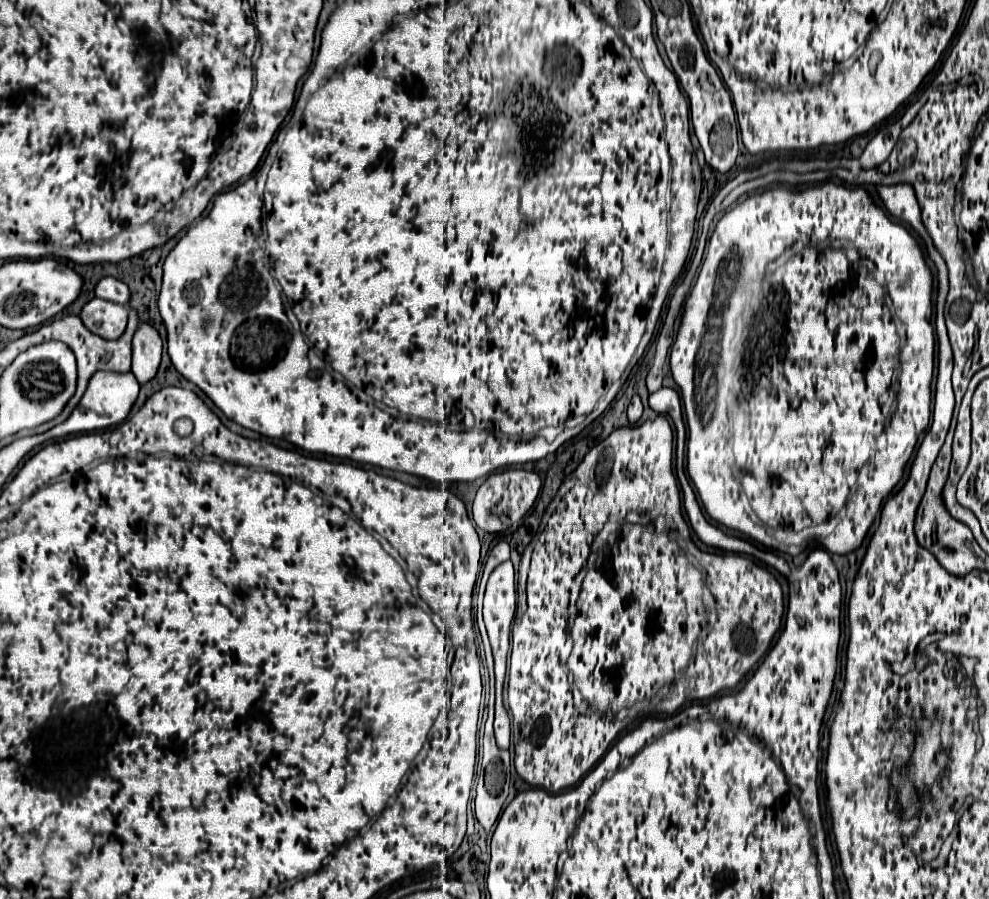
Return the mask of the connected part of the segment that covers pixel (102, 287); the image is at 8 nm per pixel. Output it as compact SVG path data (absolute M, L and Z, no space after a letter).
M103 277L95 285L95 297L107 299L107 301L113 301L119 305L127 305L129 303L129 287L115 277Z

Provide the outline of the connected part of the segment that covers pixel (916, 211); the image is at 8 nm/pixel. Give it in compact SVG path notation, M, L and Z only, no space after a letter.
M907 183L885 185L885 187L879 187L877 191L879 191L879 197L883 199L887 211L895 219L909 223L925 241L929 241L929 235L921 221L921 207L917 203L917 197L915 197L915 191L911 185L907 185Z

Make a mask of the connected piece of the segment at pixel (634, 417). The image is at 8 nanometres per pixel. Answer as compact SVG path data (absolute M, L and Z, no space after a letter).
M633 395L631 403L629 403L629 409L627 409L627 419L629 419L629 423L637 423L639 417L641 417L641 413L643 413L641 399L639 399L639 395Z

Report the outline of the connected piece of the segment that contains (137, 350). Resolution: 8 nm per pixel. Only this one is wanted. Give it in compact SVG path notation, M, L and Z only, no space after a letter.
M141 323L141 327L133 337L133 357L131 357L133 359L131 373L137 377L141 385L145 385L157 375L161 363L161 349L163 343L157 329L151 327L149 323Z

